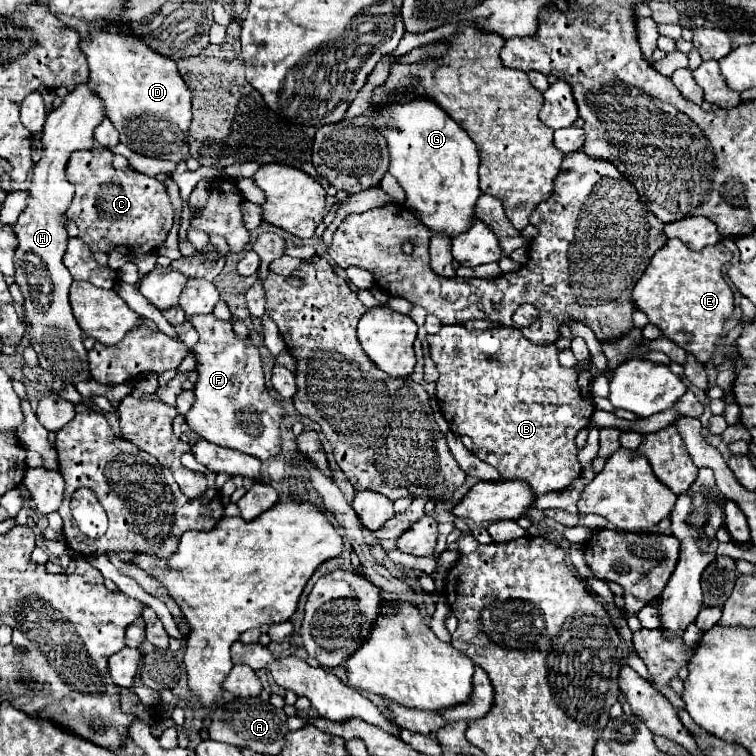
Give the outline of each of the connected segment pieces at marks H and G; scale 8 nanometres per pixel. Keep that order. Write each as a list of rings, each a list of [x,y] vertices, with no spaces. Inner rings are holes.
[[[78,84],[46,118],[42,130],[42,160],[34,166],[34,176],[28,188],[28,200],[24,212],[14,224],[20,240],[14,254],[16,284],[24,296],[24,322],[26,338],[38,354],[38,366],[56,374],[64,382],[76,384],[88,380],[88,356],[82,344],[82,330],[72,314],[68,302],[68,290],[72,276],[62,264],[66,250],[66,210],[74,196],[74,186],[66,180],[66,164],[74,150],[94,148],[94,128],[104,120],[104,104],[94,96],[88,84]]]
[[[412,100],[404,104],[380,106],[374,114],[374,124],[388,140],[390,174],[406,190],[406,208],[436,234],[454,238],[476,218],[478,188],[478,148],[470,136],[432,100]]]

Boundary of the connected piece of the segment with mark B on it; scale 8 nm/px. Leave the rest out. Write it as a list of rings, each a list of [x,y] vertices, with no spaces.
[[[442,326],[438,334],[426,336],[430,356],[436,362],[440,378],[436,382],[440,410],[456,436],[470,436],[474,442],[474,454],[486,464],[494,466],[506,480],[522,480],[530,484],[530,490],[540,496],[546,492],[562,492],[582,472],[576,458],[576,434],[590,424],[594,412],[594,400],[590,394],[592,362],[578,368],[564,368],[558,362],[554,344],[536,346],[522,336],[516,328],[496,330],[466,330],[464,326]]]

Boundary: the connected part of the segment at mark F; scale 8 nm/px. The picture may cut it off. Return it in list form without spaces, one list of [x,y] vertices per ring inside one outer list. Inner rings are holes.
[[[214,314],[192,316],[188,322],[200,336],[192,348],[198,380],[192,390],[194,404],[186,414],[188,428],[212,444],[256,456],[258,460],[274,458],[282,450],[280,424],[286,410],[266,390],[256,344],[250,338],[238,338],[232,322],[218,320]]]

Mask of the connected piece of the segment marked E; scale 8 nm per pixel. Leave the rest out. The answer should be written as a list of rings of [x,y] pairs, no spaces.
[[[672,238],[650,258],[650,264],[632,290],[634,306],[648,316],[650,324],[660,328],[668,340],[680,344],[700,364],[710,360],[724,320],[734,310],[732,290],[722,276],[722,266],[730,258],[732,254],[720,242],[692,252],[680,240]]]

